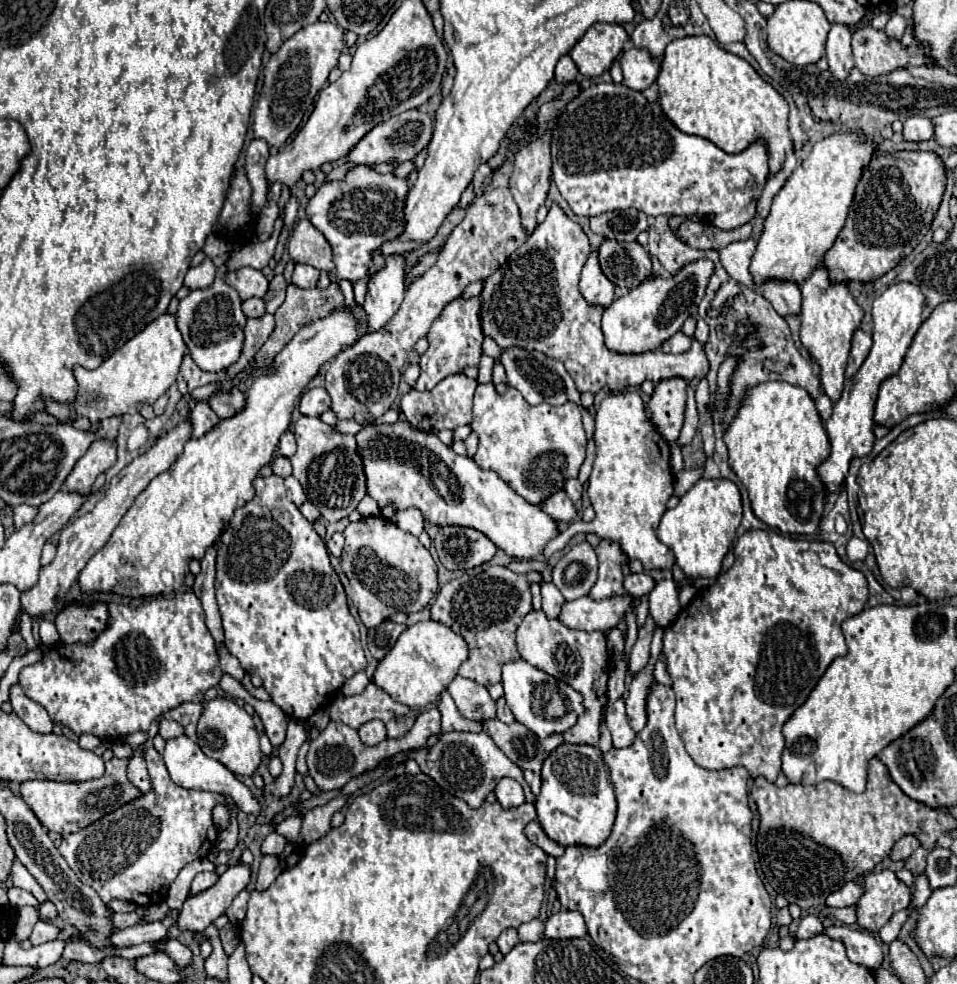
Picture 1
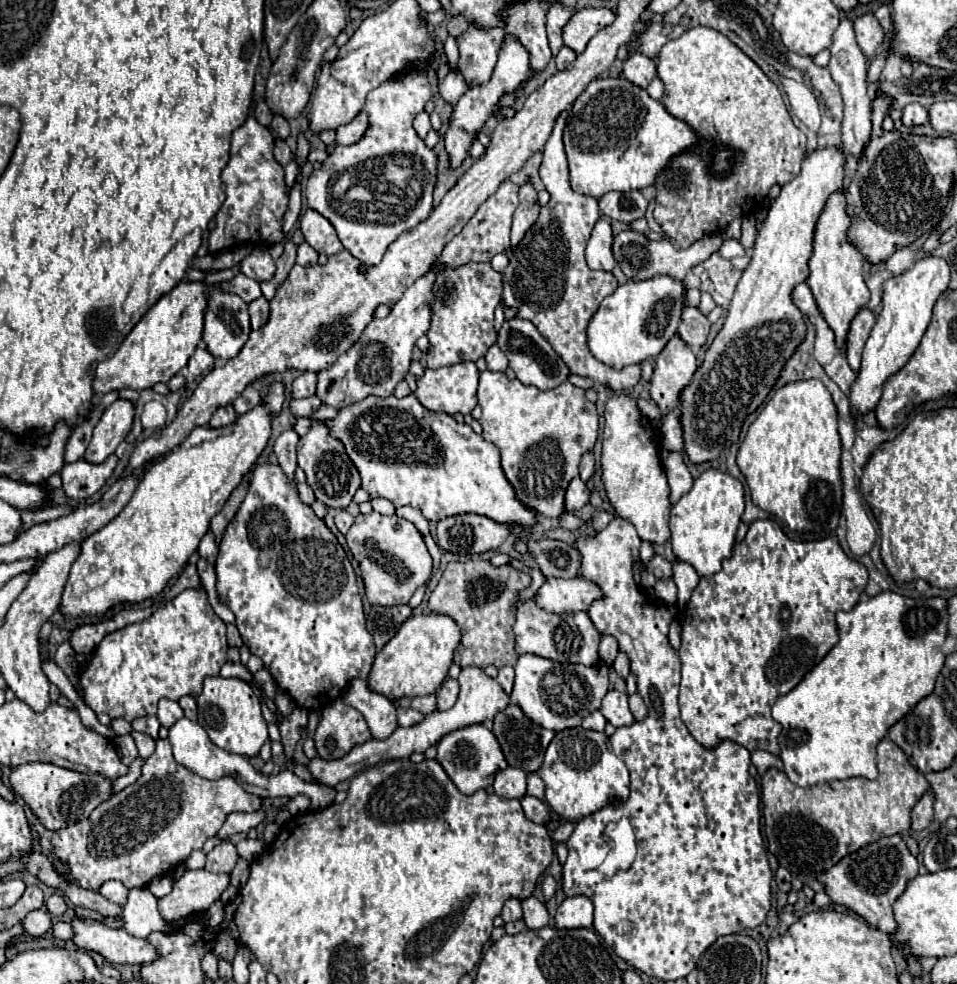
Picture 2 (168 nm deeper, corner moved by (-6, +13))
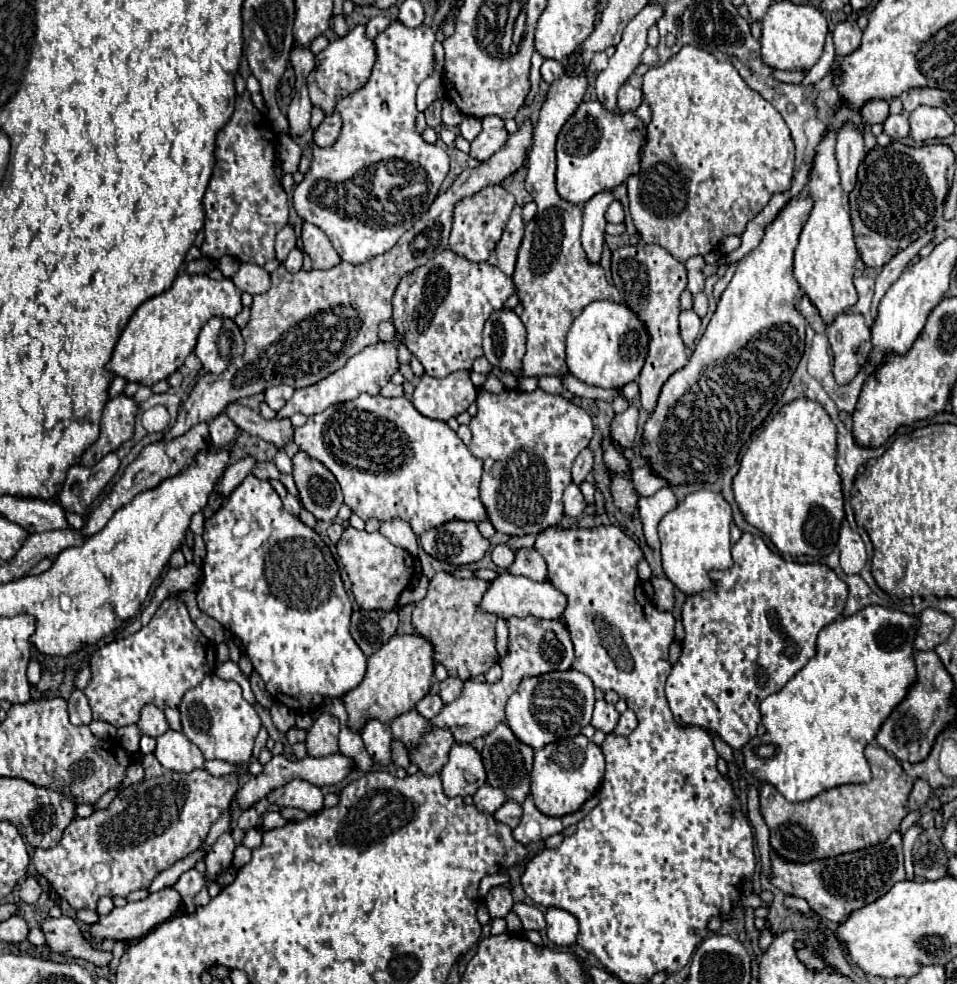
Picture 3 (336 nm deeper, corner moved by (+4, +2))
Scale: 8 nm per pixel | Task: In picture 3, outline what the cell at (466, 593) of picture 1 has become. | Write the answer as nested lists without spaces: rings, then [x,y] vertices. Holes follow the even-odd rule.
[[[436,572],[428,584],[426,598],[422,598],[412,610],[414,630],[432,642],[434,660],[444,664],[450,676],[470,680],[478,674],[486,674],[496,664],[496,616],[478,608],[490,582],[480,578],[452,578],[446,572]]]

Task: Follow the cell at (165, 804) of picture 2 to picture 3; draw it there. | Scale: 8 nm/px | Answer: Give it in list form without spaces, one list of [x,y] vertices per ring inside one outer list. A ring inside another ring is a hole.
[[[146,754],[142,764],[146,770],[142,782],[130,784],[128,788],[118,792],[118,796],[110,802],[106,810],[94,812],[90,818],[72,820],[56,848],[38,848],[34,854],[34,866],[38,874],[42,874],[54,886],[56,894],[64,898],[72,908],[96,910],[96,904],[102,896],[126,898],[134,890],[148,888],[162,870],[186,858],[202,844],[212,822],[228,810],[234,794],[238,792],[238,774],[226,774],[216,778],[200,768],[188,774],[180,774],[174,770],[166,770],[154,754]]]

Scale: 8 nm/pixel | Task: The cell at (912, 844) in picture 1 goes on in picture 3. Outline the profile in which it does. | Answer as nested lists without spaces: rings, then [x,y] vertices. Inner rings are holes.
[[[916,780],[916,782],[914,782],[914,788],[912,788],[912,792],[910,792],[908,808],[910,808],[910,810],[918,810],[918,808],[930,798],[930,794],[932,794],[930,784],[928,784],[926,780]]]

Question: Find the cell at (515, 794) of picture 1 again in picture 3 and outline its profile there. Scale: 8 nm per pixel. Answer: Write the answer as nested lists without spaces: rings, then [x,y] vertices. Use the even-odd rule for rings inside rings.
[[[488,784],[480,786],[472,798],[474,798],[474,806],[486,814],[494,814],[506,802],[504,792],[500,792],[500,788],[492,788]]]

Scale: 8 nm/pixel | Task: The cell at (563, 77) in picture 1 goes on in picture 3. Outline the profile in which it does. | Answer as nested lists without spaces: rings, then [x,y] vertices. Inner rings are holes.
[[[544,60],[540,72],[542,72],[542,80],[552,84],[554,80],[558,80],[564,74],[564,64],[558,60]]]

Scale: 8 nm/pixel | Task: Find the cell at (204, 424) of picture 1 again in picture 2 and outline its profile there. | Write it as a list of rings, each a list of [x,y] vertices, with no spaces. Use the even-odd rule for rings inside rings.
[[[224,405],[224,407],[218,407],[210,419],[210,427],[224,427],[224,425],[230,425],[236,421],[236,411],[232,409],[232,405]]]

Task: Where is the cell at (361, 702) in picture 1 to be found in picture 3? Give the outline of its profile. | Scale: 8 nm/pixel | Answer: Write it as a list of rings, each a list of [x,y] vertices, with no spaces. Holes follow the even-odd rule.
[[[428,694],[428,696],[424,696],[418,704],[416,704],[416,710],[424,716],[424,718],[434,718],[434,716],[438,716],[438,712],[444,708],[444,702],[440,700],[440,696],[438,694]]]

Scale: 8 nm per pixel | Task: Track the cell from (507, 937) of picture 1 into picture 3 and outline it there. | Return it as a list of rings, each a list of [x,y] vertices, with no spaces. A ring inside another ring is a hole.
[[[506,886],[490,888],[490,892],[486,894],[486,906],[488,906],[488,912],[492,918],[504,918],[514,906],[510,890]]]

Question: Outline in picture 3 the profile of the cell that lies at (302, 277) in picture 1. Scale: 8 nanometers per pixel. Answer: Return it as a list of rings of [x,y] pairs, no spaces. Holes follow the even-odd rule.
[[[294,248],[288,258],[284,260],[284,266],[288,268],[288,272],[298,272],[302,268],[302,252],[298,248]]]

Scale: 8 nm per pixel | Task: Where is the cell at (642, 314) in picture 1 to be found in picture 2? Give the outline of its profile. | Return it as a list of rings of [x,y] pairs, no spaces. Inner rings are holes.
[[[658,275],[644,281],[628,281],[626,285],[620,285],[612,295],[608,295],[588,325],[588,347],[592,355],[602,361],[604,365],[622,369],[630,363],[644,363],[646,359],[654,359],[670,341],[670,337],[676,335],[680,315],[686,301],[686,285],[684,281],[676,281],[668,275]]]

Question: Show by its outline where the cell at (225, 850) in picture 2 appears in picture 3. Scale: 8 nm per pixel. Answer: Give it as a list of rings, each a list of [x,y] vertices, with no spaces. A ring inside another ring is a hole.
[[[226,830],[216,840],[216,844],[208,852],[208,856],[204,858],[204,862],[206,862],[206,878],[208,880],[216,880],[216,876],[232,864],[234,848],[236,848],[236,842],[232,838],[232,830]]]

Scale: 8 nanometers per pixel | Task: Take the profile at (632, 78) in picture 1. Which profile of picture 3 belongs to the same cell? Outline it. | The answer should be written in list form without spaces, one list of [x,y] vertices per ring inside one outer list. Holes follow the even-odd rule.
[[[628,82],[618,92],[618,108],[620,112],[634,112],[642,104],[642,90],[630,86]]]

